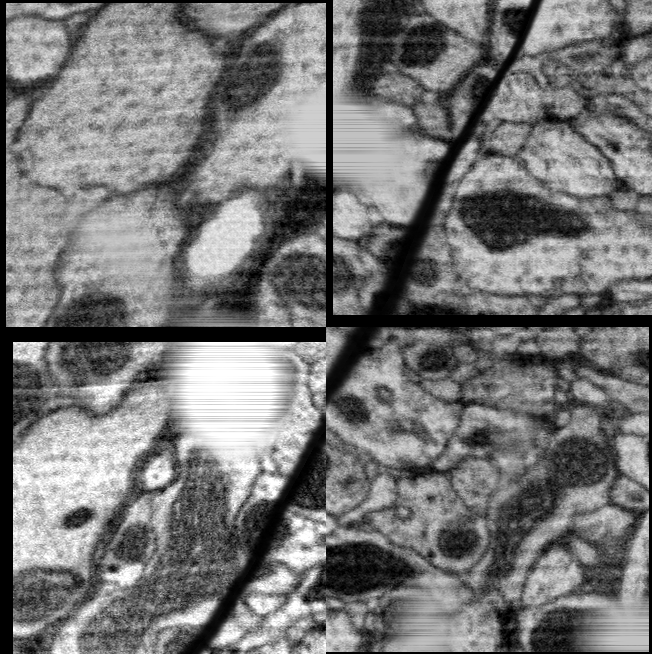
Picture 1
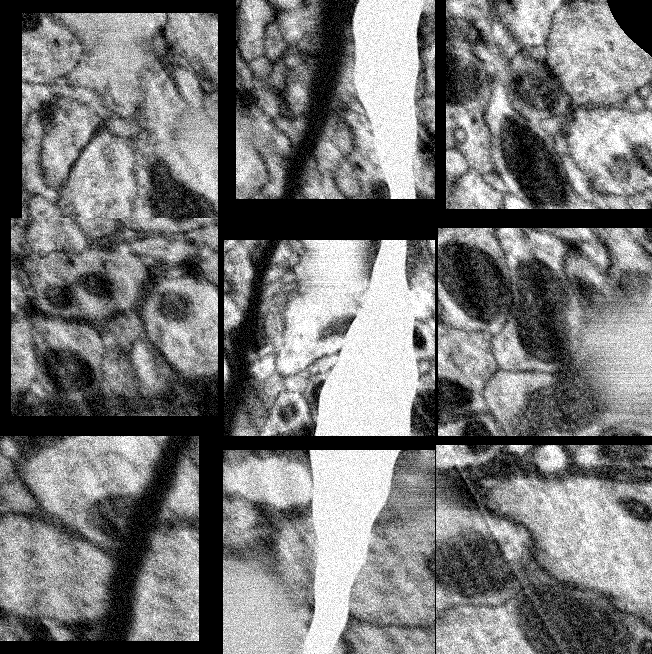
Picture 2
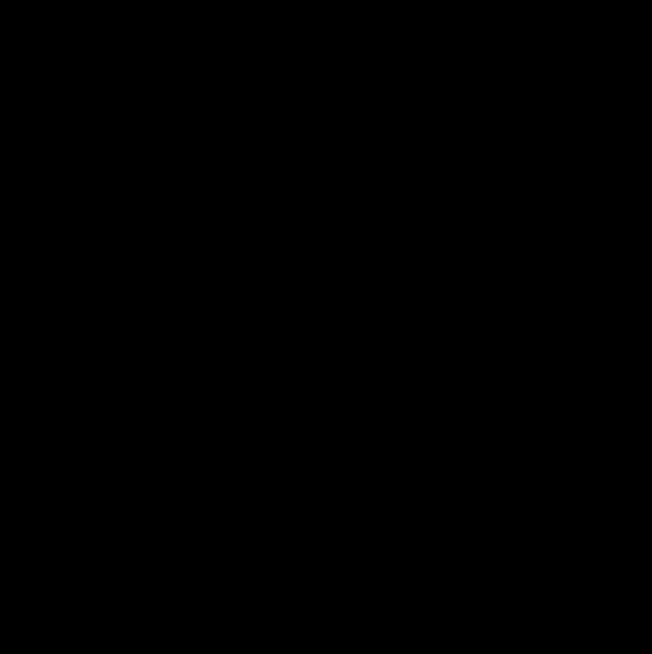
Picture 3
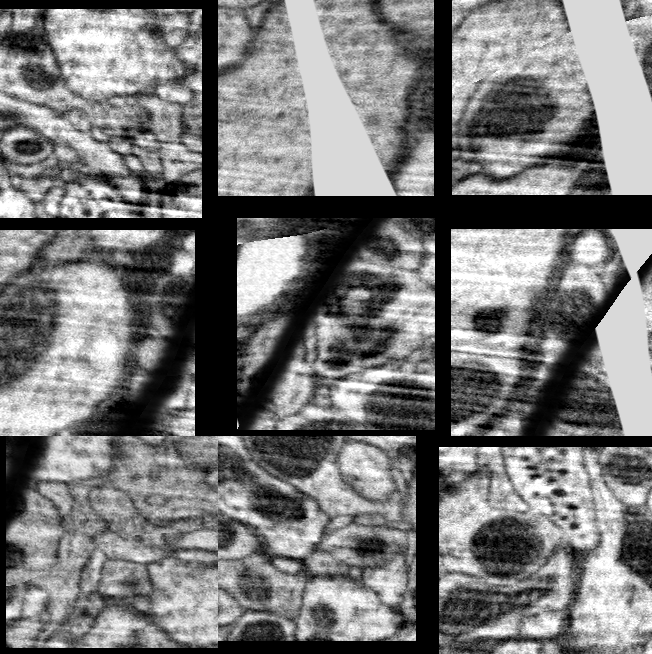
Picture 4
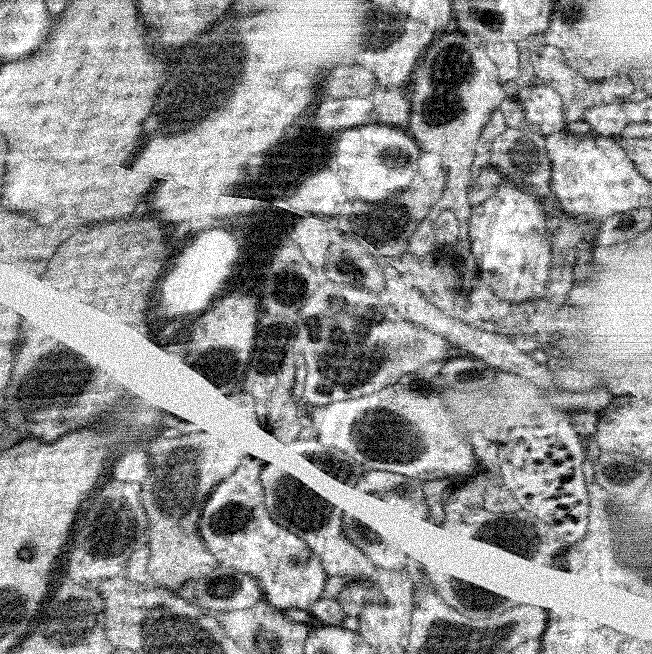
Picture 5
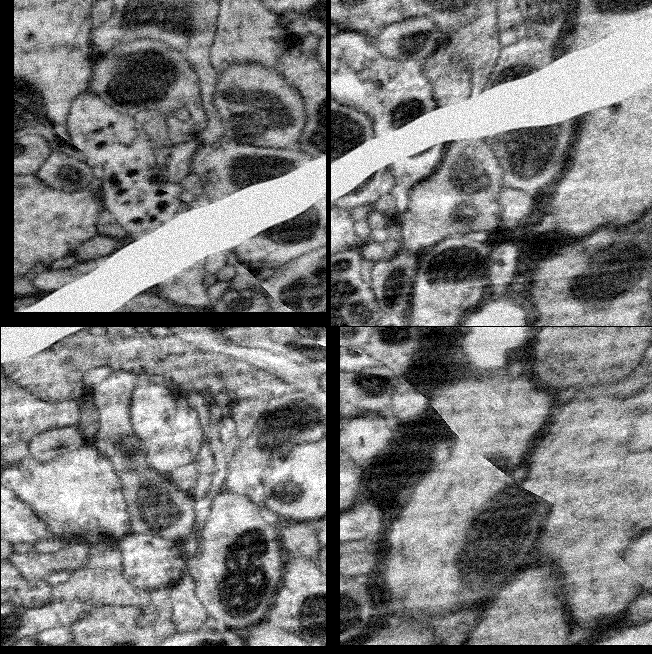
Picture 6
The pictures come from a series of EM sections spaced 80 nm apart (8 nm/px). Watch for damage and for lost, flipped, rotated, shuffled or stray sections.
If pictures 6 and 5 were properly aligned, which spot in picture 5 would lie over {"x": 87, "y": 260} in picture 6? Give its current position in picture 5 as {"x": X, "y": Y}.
{"x": 604, "y": 386}

